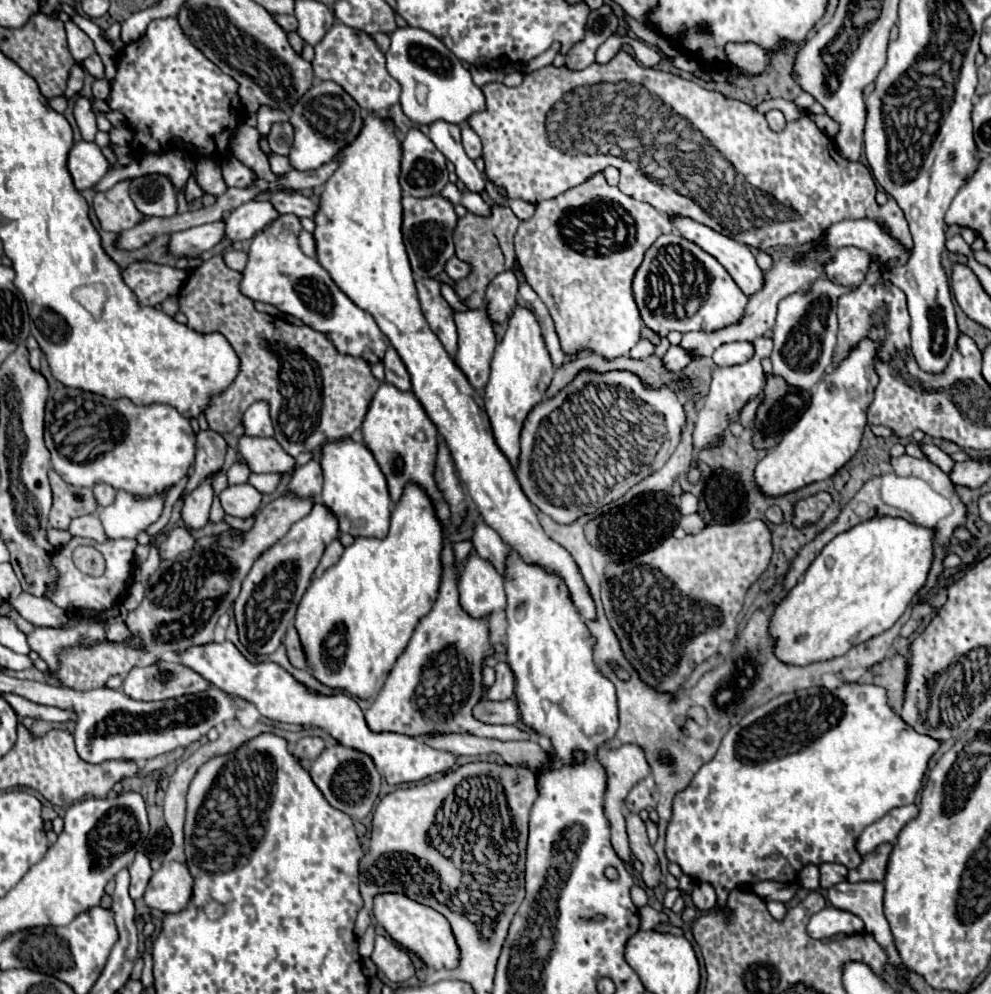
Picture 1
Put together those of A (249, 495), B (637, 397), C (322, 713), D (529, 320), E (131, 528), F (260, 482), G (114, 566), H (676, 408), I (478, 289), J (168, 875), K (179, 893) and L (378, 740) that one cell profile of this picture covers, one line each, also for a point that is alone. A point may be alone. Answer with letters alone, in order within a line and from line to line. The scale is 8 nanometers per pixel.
A
B H
C L
D
E
F
G
I
J K

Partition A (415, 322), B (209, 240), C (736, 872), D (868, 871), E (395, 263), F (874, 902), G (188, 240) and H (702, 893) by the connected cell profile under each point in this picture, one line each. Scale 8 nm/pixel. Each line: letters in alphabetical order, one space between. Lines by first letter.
A E
B G
C
D
F
H

